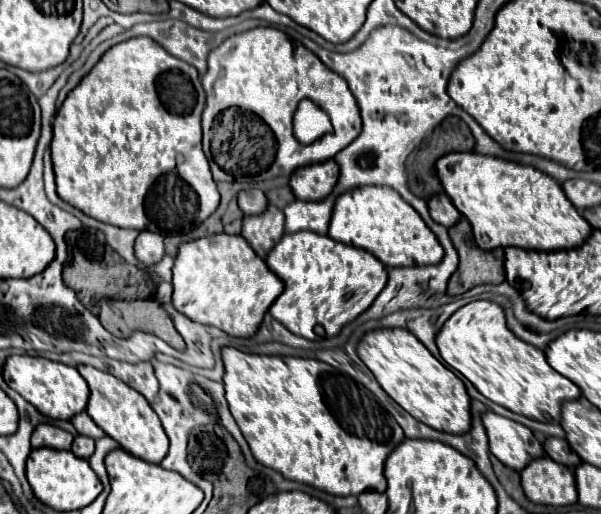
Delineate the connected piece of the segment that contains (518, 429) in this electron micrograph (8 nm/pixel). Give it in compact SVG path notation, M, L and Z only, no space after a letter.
M493 411L483 415L483 423L489 435L489 449L503 465L523 471L533 459L545 455L543 445L525 425Z

